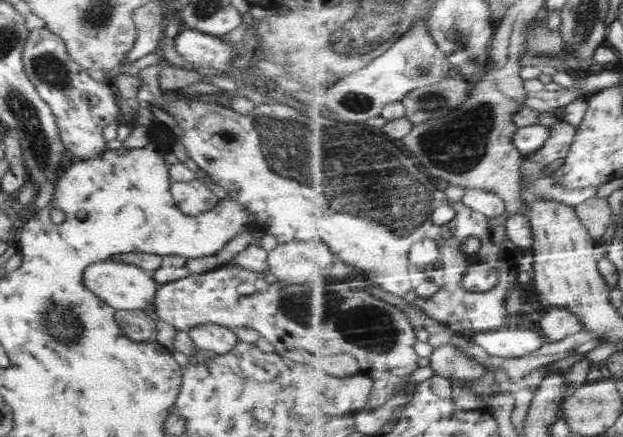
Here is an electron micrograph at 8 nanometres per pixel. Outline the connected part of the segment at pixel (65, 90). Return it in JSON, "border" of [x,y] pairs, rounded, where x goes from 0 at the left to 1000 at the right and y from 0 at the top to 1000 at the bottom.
{"border":[[[74,62],[58,64],[47,73],[45,89],[35,114],[35,149],[39,149],[39,167],[45,172],[45,181],[55,192],[67,231],[80,243],[80,252],[91,279],[95,314],[106,343],[116,348],[119,357],[128,359],[132,368],[152,364],[165,355],[167,346],[173,346],[172,323],[165,316],[165,293],[175,284],[193,281],[194,265],[183,227],[183,199],[177,183],[157,188],[148,181],[138,165],[140,156],[116,137],[109,126],[100,89],[77,71]]]}

